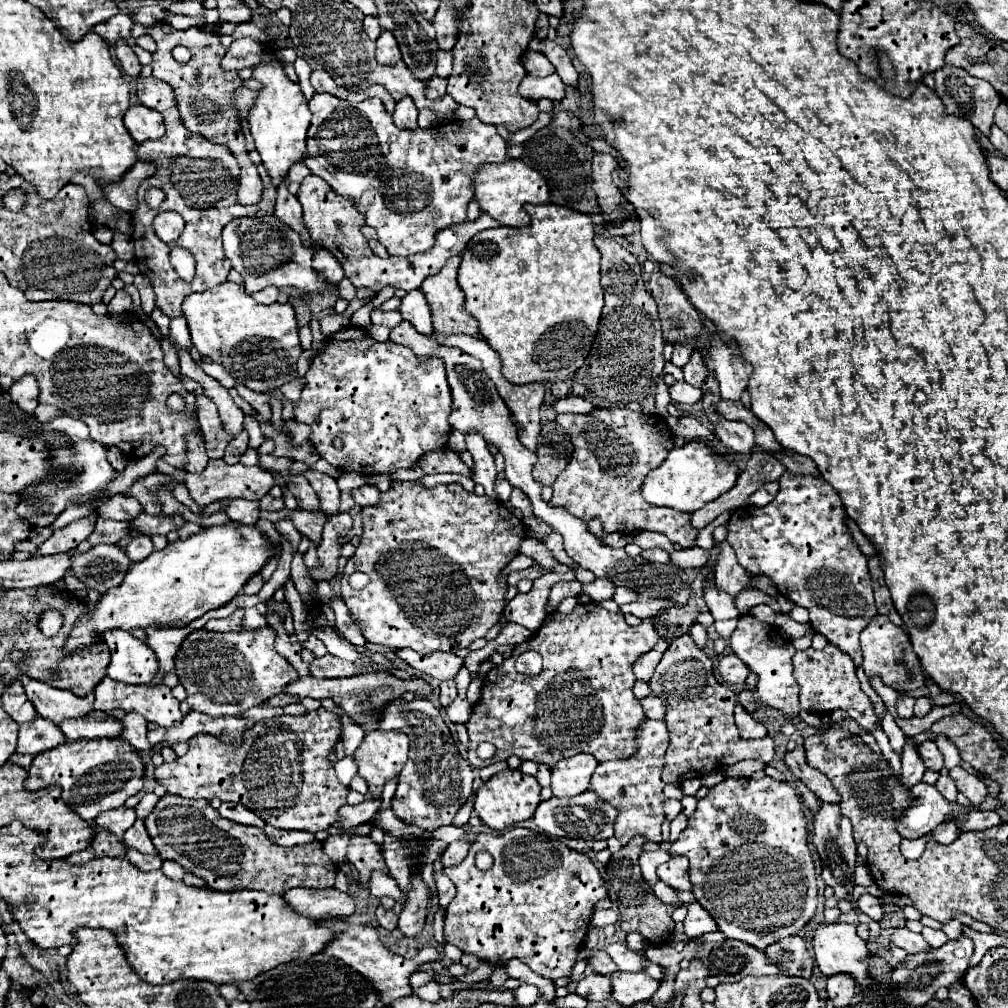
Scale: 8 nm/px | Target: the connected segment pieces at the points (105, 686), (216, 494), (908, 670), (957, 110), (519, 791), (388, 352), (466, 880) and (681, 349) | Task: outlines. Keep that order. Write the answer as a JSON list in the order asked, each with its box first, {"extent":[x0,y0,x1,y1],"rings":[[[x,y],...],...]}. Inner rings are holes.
[{"extent":[94,677,182,727],"rings":[[[104,677],[102,683],[94,689],[94,697],[96,697],[96,709],[100,709],[100,711],[112,711],[112,709],[122,709],[126,713],[136,711],[136,713],[144,715],[146,721],[152,721],[160,727],[172,727],[182,721],[180,701],[172,695],[170,687],[166,687],[166,685],[126,685],[126,683],[118,683],[110,677]]]},{"extent":[186,459,274,507],"rings":[[[210,459],[206,469],[200,475],[186,475],[186,485],[190,491],[190,497],[200,505],[206,507],[212,501],[218,499],[232,499],[232,497],[242,497],[242,499],[254,499],[260,501],[272,487],[274,487],[274,477],[272,473],[264,471],[262,467],[246,467],[242,463],[228,465],[224,459]]]},{"extent":[860,615,926,693],"rings":[[[886,615],[872,617],[872,621],[866,625],[866,629],[860,635],[860,645],[862,645],[862,657],[864,657],[862,667],[868,677],[880,675],[888,687],[902,691],[902,693],[918,689],[926,683],[924,671],[922,671],[920,661],[912,649],[908,633],[904,631],[904,627],[894,625]]]},{"extent":[934,65,1000,137],"rings":[[[944,65],[942,69],[938,69],[934,73],[934,79],[936,79],[936,95],[942,99],[946,113],[972,121],[972,125],[982,135],[988,137],[992,119],[994,119],[994,111],[1000,103],[1000,95],[996,93],[996,89],[992,89],[992,85],[988,85],[988,81],[980,81],[980,79],[964,73],[964,69],[956,69],[954,65]]]},{"extent":[474,769,540,829],"rings":[[[504,769],[490,777],[474,797],[474,811],[478,817],[490,827],[490,829],[508,829],[518,825],[520,821],[526,821],[534,815],[538,803],[540,803],[540,783],[536,781],[534,775],[526,775],[518,769]]]},{"extent":[294,333,452,475],"rings":[[[336,333],[326,341],[326,347],[316,353],[304,379],[306,385],[300,399],[294,403],[294,419],[312,427],[310,441],[318,455],[340,471],[354,471],[360,475],[394,473],[398,469],[414,467],[424,455],[448,445],[448,437],[452,433],[448,423],[452,397],[446,383],[444,363],[434,357],[420,361],[412,349],[392,341],[380,343],[370,335],[358,339],[358,333]],[[336,439],[342,441],[342,447],[334,447]]]},{"extent":[442,827,608,981],"rings":[[[522,827],[508,829],[504,835],[480,833],[476,845],[470,847],[470,859],[456,867],[444,867],[442,871],[456,885],[456,895],[444,911],[444,941],[460,947],[464,953],[478,955],[482,961],[498,965],[518,957],[534,973],[552,981],[570,977],[578,949],[584,943],[594,903],[608,895],[596,865],[586,853],[568,849],[558,839]],[[478,851],[488,851],[494,857],[494,865],[488,871],[480,871],[474,865],[474,855]]]},{"extent":[672,345,692,367],"rings":[[[674,345],[674,355],[672,355],[672,363],[674,363],[676,367],[684,367],[684,365],[688,363],[690,355],[692,355],[692,349],[690,349],[690,347],[686,349],[684,345]]]}]

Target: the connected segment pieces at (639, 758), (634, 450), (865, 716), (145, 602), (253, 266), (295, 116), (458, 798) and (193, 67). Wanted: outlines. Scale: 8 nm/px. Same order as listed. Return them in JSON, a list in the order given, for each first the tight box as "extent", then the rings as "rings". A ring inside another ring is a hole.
[{"extent":[590,719,668,845],"rings":[[[644,719],[640,729],[636,731],[636,745],[638,745],[636,753],[628,759],[598,763],[596,773],[592,775],[592,781],[590,781],[590,789],[618,811],[614,837],[622,845],[626,845],[634,835],[644,835],[650,841],[662,841],[660,825],[664,821],[662,803],[666,801],[666,797],[662,793],[664,781],[660,777],[660,771],[664,765],[662,757],[668,747],[666,723]]]},{"extent":[550,409,698,547],"rings":[[[594,409],[592,413],[582,415],[558,415],[556,423],[570,435],[574,455],[552,485],[554,495],[550,505],[560,505],[584,521],[600,517],[608,533],[632,535],[638,531],[658,531],[682,547],[694,545],[698,531],[690,527],[688,513],[650,505],[640,495],[640,485],[646,473],[658,467],[674,447],[664,417],[628,409]]]},{"extent":[794,643,878,733],"rings":[[[830,643],[822,651],[816,651],[812,647],[808,647],[804,651],[796,651],[794,653],[794,677],[800,685],[800,707],[802,709],[816,713],[816,715],[824,715],[824,713],[832,713],[836,709],[842,709],[864,731],[872,733],[876,729],[878,715],[874,711],[872,701],[860,689],[860,681],[856,677],[856,667],[854,667],[854,661],[848,653],[836,649]]]},{"extent":[62,525,272,653],"rings":[[[252,525],[204,527],[186,541],[174,541],[162,551],[150,553],[144,561],[132,563],[122,585],[102,593],[84,617],[78,619],[62,651],[74,653],[92,649],[108,629],[148,629],[148,627],[186,627],[210,609],[226,605],[242,591],[250,575],[258,573],[272,557],[270,543]]]},{"extent":[222,215,340,295],"rings":[[[274,215],[266,217],[236,217],[222,229],[224,251],[232,267],[242,275],[246,293],[264,287],[296,287],[302,291],[318,291],[320,295],[340,295],[340,287],[324,281],[324,275],[312,267],[314,249],[302,243],[300,233],[282,225]]]},{"extent":[248,45,310,185],"rings":[[[266,45],[262,49],[260,65],[252,67],[252,79],[260,81],[262,87],[254,99],[254,105],[248,111],[248,127],[256,143],[256,151],[262,157],[264,167],[268,169],[272,183],[278,185],[294,161],[300,161],[306,153],[306,131],[310,125],[310,109],[300,91],[300,85],[290,81],[284,73],[284,61],[278,55],[278,47]]]},{"extent":[380,699,474,831],"rings":[[[428,699],[392,701],[392,705],[388,705],[388,713],[384,713],[384,721],[380,721],[380,729],[398,729],[410,737],[410,753],[398,777],[398,789],[392,797],[392,811],[406,823],[414,823],[428,831],[450,825],[458,809],[474,793],[474,773],[468,761],[458,753],[440,711]]]},{"extent":[148,23,262,205],"rings":[[[166,23],[152,25],[148,35],[152,35],[158,45],[156,53],[152,55],[152,63],[150,63],[152,75],[174,87],[182,121],[184,121],[184,125],[188,125],[188,129],[192,133],[200,133],[208,141],[226,145],[228,149],[232,149],[232,155],[236,157],[236,161],[240,165],[238,193],[236,193],[238,203],[240,205],[256,205],[262,197],[262,181],[260,181],[260,175],[258,175],[254,163],[250,161],[250,155],[244,145],[244,135],[238,127],[238,113],[232,107],[232,93],[242,85],[242,79],[234,71],[228,73],[228,71],[220,69],[220,59],[226,53],[226,49],[220,45],[220,35],[204,33],[198,27],[176,31]],[[174,45],[188,47],[192,53],[192,59],[188,63],[176,63],[170,55],[170,49]]]}]

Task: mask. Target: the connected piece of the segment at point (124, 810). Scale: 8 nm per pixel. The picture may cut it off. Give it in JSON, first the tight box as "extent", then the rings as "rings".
{"extent":[96,807,136,841],"rings":[[[116,807],[112,811],[104,811],[96,817],[96,825],[114,833],[120,841],[126,833],[126,829],[130,829],[136,821],[136,813],[134,809],[128,809],[128,807]]]}

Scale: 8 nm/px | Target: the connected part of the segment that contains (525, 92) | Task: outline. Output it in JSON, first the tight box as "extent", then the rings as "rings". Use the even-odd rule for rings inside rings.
{"extent":[518,73,564,101],"rings":[[[552,73],[548,77],[526,77],[520,83],[518,93],[522,97],[532,99],[532,101],[538,101],[542,97],[548,97],[552,101],[560,101],[564,97],[564,83],[556,73]]]}

